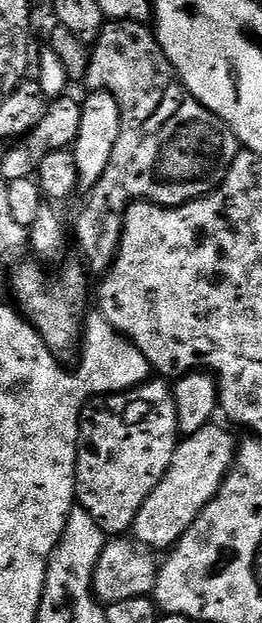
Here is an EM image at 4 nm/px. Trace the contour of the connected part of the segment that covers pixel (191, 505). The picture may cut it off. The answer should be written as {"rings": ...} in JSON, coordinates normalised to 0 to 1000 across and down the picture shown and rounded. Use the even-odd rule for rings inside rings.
{"rings":[[[836,679],[714,697],[676,713],[672,729],[634,762],[519,828],[496,851],[500,860],[584,884],[641,884],[672,876],[740,833],[756,833],[756,827],[771,827],[782,814],[832,795],[901,740],[905,719],[905,703],[885,703]]]}

